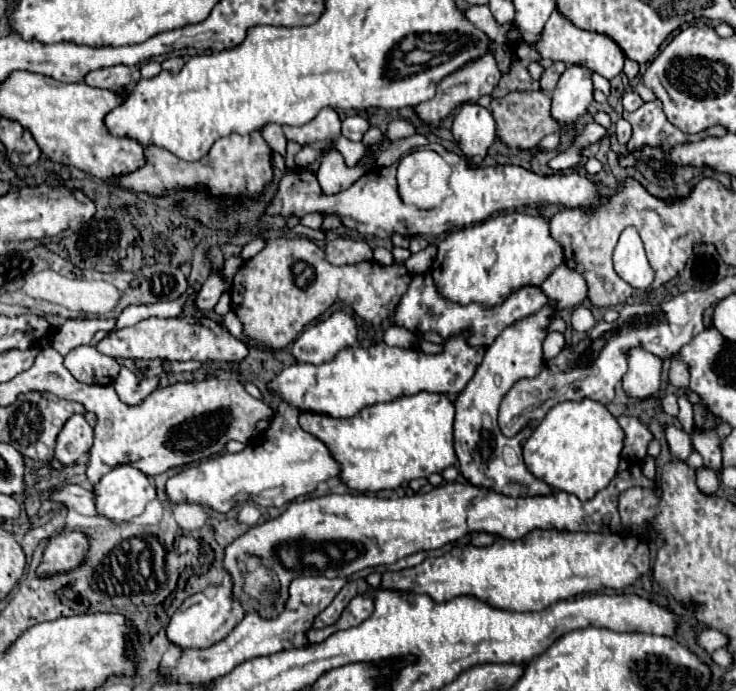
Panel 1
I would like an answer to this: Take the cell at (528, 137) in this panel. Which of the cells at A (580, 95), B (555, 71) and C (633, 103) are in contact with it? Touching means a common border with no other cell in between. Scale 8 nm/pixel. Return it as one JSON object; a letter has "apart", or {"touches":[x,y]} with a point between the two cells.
{"A":{"touches":[552,113]},"B":{"touches":[545,90]},"C":"apart"}

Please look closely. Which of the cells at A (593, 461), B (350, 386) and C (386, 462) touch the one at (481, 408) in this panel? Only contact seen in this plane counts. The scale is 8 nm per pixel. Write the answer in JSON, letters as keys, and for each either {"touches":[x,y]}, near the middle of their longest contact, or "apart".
{"A":{"touches":[528,467]},"B":{"touches":[474,373]},"C":{"touches":[453,435]}}

